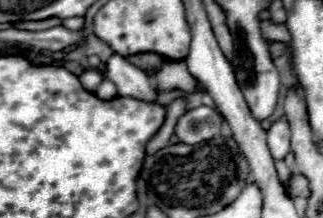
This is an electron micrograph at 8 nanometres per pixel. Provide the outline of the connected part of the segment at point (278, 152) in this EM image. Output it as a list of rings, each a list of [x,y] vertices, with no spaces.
[[[278,120],[266,132],[266,142],[274,160],[284,160],[290,152],[290,128],[286,128],[286,120]]]

